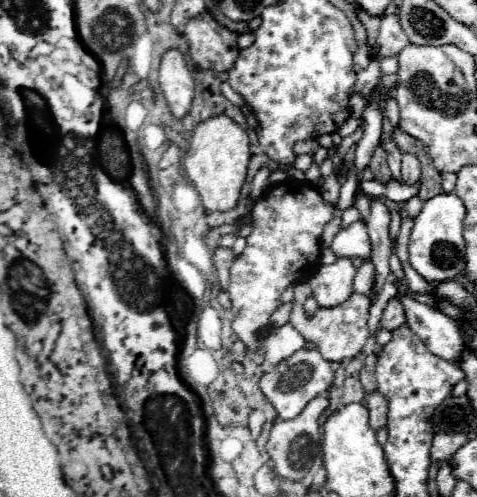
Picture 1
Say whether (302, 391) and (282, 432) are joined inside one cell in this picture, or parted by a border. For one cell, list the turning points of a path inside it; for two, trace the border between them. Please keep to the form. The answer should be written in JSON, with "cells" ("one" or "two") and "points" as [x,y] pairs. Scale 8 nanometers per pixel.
{"cells":"two","points":[[282,420],[292,420],[292,418],[295,418],[302,412],[308,402],[317,397],[327,396]]}

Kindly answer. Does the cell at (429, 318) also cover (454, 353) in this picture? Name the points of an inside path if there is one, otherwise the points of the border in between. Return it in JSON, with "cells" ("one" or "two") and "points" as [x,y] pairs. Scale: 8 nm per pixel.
{"cells":"one","points":[[435,336],[452,353]]}

